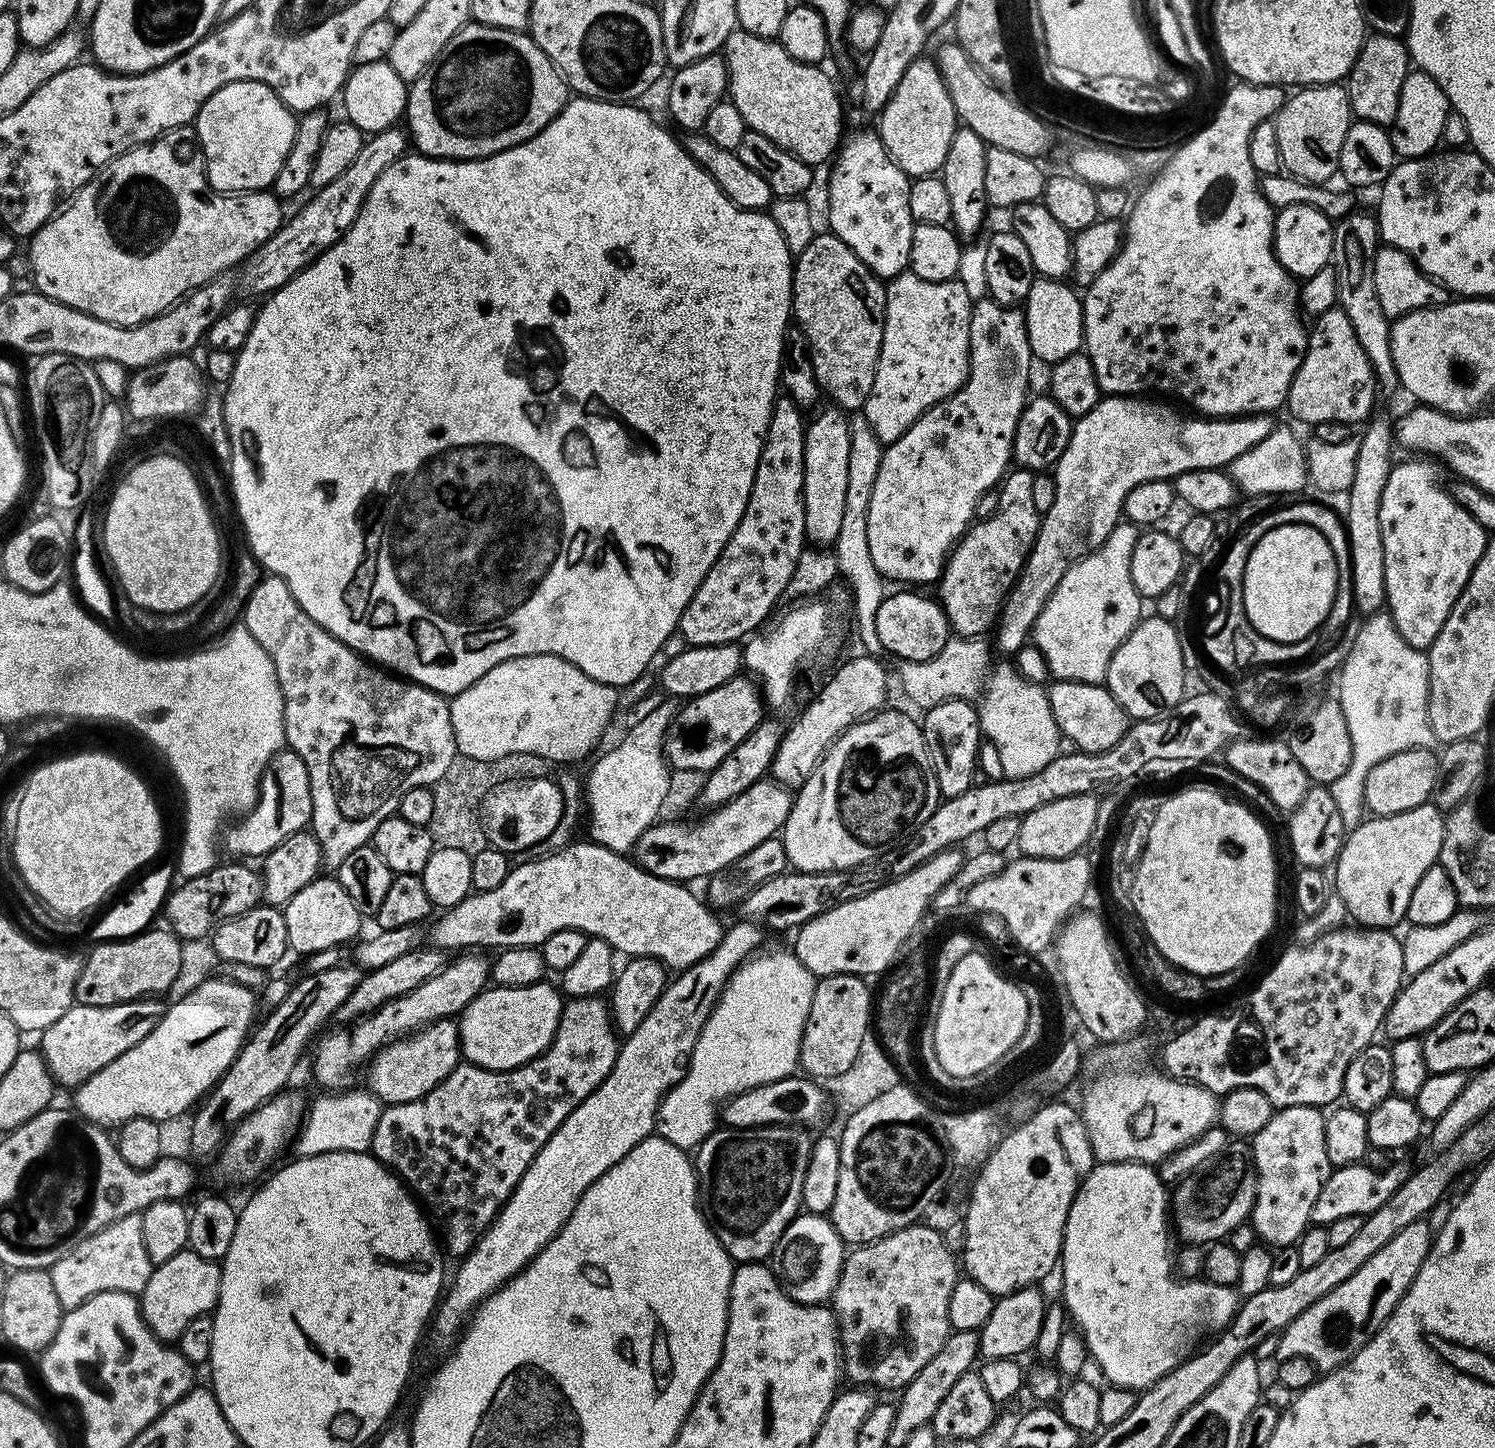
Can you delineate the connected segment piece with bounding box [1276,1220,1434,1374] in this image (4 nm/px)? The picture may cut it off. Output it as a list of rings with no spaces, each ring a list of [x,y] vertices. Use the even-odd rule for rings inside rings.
[[[1424,1220],[1406,1226],[1406,1230],[1398,1230],[1374,1258],[1366,1258],[1362,1267],[1342,1286],[1334,1286],[1326,1298],[1318,1298],[1314,1306],[1302,1310],[1298,1318],[1294,1318],[1281,1332],[1281,1341],[1276,1356],[1280,1360],[1290,1358],[1306,1358],[1321,1373],[1327,1374],[1344,1367],[1374,1338],[1374,1334],[1390,1318],[1390,1314],[1398,1306],[1406,1290],[1414,1282],[1422,1262],[1426,1262],[1426,1254],[1432,1248],[1433,1229],[1427,1228]]]

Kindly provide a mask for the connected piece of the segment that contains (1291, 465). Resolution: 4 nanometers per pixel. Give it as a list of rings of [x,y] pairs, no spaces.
[[[1273,427],[1272,433],[1266,438],[1262,438],[1262,442],[1258,442],[1258,446],[1254,446],[1246,454],[1242,454],[1238,458],[1234,458],[1234,462],[1227,465],[1226,471],[1231,476],[1233,483],[1241,493],[1244,492],[1248,496],[1288,496],[1284,498],[1292,498],[1295,492],[1300,492],[1304,487],[1308,488],[1310,481],[1308,477],[1307,454],[1305,452],[1305,441],[1299,440],[1294,433],[1288,428]]]

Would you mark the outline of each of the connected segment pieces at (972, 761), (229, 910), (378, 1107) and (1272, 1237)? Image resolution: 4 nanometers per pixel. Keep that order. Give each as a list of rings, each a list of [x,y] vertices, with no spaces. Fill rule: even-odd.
[[[967,699],[944,700],[924,712],[922,727],[928,756],[938,782],[941,797],[957,796],[972,787],[978,776],[978,757],[982,743],[980,713]]]
[[[232,862],[212,868],[206,874],[193,876],[183,881],[184,885],[173,887],[166,901],[166,913],[171,931],[175,932],[181,941],[200,940],[209,935],[218,923],[216,915],[221,912],[224,920],[233,920],[257,907],[263,901],[263,886],[261,873],[256,868],[247,868],[247,863]]]
[[[370,1090],[352,1091],[320,1094],[324,1096],[311,1101],[298,1133],[299,1151],[303,1155],[315,1156],[317,1152],[368,1152],[371,1149],[374,1130],[382,1111],[382,1101]]]
[[[1310,1106],[1273,1111],[1270,1122],[1250,1140],[1250,1159],[1256,1173],[1256,1201],[1250,1223],[1257,1237],[1273,1249],[1295,1245],[1310,1227],[1317,1211],[1318,1194],[1326,1186],[1333,1166],[1326,1158],[1325,1113]]]

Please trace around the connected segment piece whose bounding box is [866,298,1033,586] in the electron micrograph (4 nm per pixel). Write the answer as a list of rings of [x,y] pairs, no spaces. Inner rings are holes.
[[[991,298],[983,299],[977,299],[972,305],[969,370],[964,385],[922,413],[897,441],[885,447],[882,466],[878,466],[878,479],[870,493],[870,514],[866,522],[870,558],[874,558],[874,566],[885,581],[897,580],[900,586],[935,585],[939,581],[948,553],[973,523],[978,498],[993,491],[1013,463],[1015,430],[1030,399],[1033,355],[1028,322],[1019,307],[1000,304]]]

